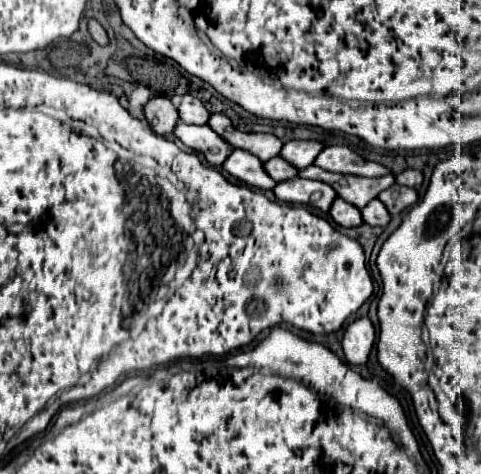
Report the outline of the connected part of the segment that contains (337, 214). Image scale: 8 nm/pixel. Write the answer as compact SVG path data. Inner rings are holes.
M336 198L336 202L332 202L330 206L330 216L336 224L344 226L344 228L352 228L352 226L360 226L362 224L362 216L360 210L348 202L344 202L342 198Z

